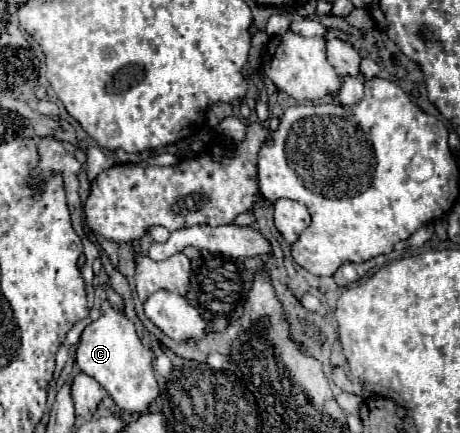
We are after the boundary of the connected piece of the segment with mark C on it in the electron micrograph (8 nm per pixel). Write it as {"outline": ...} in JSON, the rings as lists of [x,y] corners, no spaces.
{"outline":[[[107,301],[103,303],[103,315],[83,329],[75,353],[75,365],[85,375],[103,385],[113,401],[119,405],[119,409],[123,409],[125,413],[143,413],[149,409],[151,401],[159,397],[151,359],[153,355],[141,345],[133,323],[123,313],[115,311]]]}

